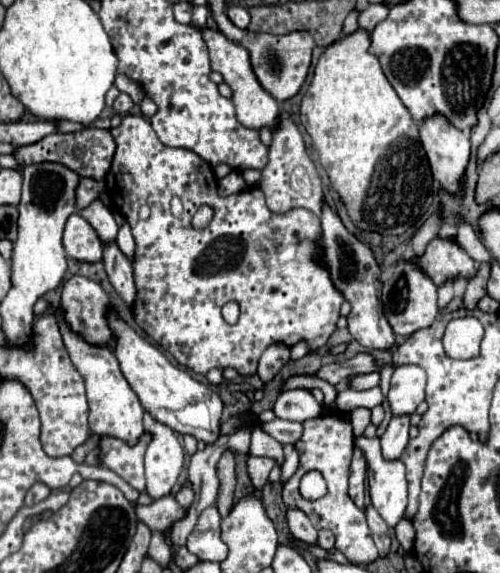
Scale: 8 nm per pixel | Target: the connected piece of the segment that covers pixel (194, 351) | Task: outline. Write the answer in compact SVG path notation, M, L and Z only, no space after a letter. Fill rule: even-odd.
M140 115L124 117L120 127L110 131L118 147L106 179L110 179L112 201L130 223L136 241L136 253L132 259L136 301L132 313L146 335L194 373L208 373L214 367L234 367L242 375L254 375L260 353L272 343L280 341L294 345L296 341L306 339L312 351L326 345L330 335L336 331L344 297L334 289L334 285L330 285L326 269L316 261L320 253L320 221L314 213L306 209L294 209L286 215L270 213L258 187L248 187L246 191L228 197L218 195L212 167L194 151L162 145L150 123ZM174 195L180 197L184 205L180 217L170 213L170 199ZM202 205L212 207L214 217L208 227L198 231L190 221ZM288 245L294 245L294 257L292 261L282 263L280 251ZM230 301L240 305L240 319L236 325L228 325L220 313Z

